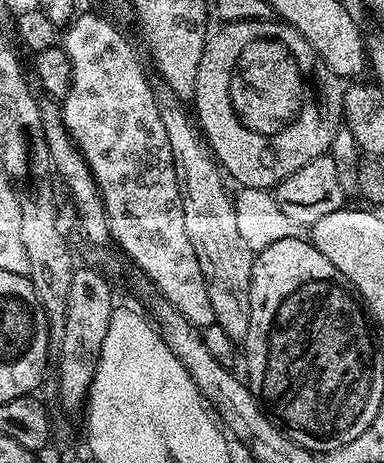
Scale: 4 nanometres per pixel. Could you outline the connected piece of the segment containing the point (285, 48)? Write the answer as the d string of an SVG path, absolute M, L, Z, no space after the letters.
M269 18L266 20L239 20L233 24L225 23L223 27L224 29L213 40L211 37L205 43L202 62L198 62L198 74L194 89L194 101L196 100L194 116L216 163L231 179L233 176L237 180L240 188L272 190L290 174L302 170L302 166L306 166L306 162L314 162L314 158L325 155L331 149L332 139L335 138L338 125L344 115L346 88L345 85L340 85L343 84L341 77L335 76L329 70L326 62L322 62L322 58L314 50L314 46L310 46L310 42L306 42L306 38L302 38L302 34L298 34L298 30L294 30L291 24L285 24L276 18Z

